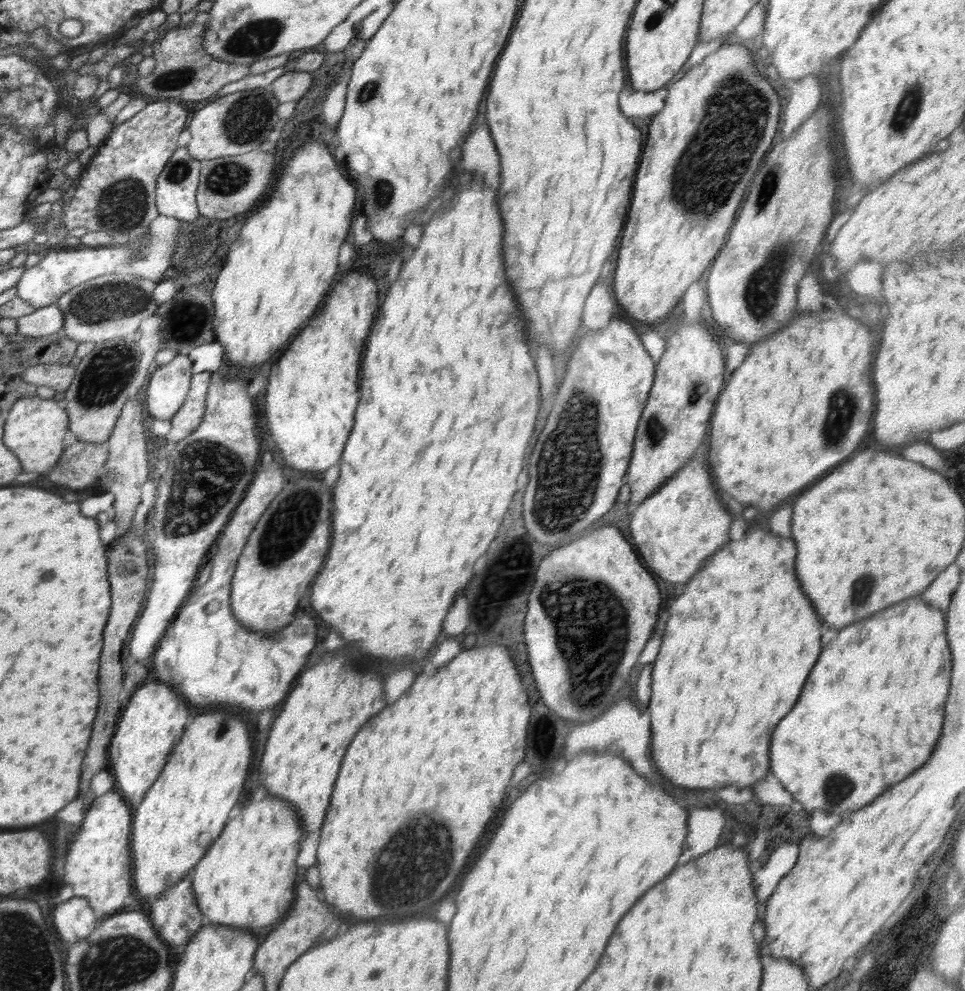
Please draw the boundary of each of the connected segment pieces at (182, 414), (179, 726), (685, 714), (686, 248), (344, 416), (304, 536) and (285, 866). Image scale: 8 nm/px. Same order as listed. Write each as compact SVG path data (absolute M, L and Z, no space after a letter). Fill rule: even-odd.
M212 372L192 375L189 391L180 410L171 418L172 426L166 439L170 444L186 439L198 429L205 415L207 390L212 380Z
M145 682L134 692L124 709L124 720L120 722L120 732L116 732L116 740L112 740L110 771L114 777L116 789L123 792L124 796L128 796L134 808L143 802L143 796L154 786L171 751L180 742L181 736L188 727L190 714L188 714L188 706L182 700L182 697L166 684Z
M752 526L750 532L744 536L744 540L728 542L728 548L722 548L709 556L705 561L706 566L692 577L686 584L686 590L674 600L670 606L670 620L666 624L666 634L662 636L662 648L656 658L656 664L652 666L652 698L648 705L647 715L650 714L652 724L652 760L654 766L658 766L660 774L672 782L672 784L686 784L680 788L700 788L700 786L738 786L738 788L750 788L756 786L760 780L766 778L768 764L770 764L770 738L772 730L794 708L798 697L804 688L810 671L814 668L820 653L822 652L821 636L824 631L824 622L816 616L814 604L802 594L800 584L796 580L796 544L794 540L786 540L780 536L772 536L764 532L760 526Z
M722 42L714 54L694 68L686 66L667 86L662 110L651 117L612 284L616 302L624 308L624 314L646 326L661 324L693 282L708 271L729 236L736 220L734 212L738 212L758 164L774 142L780 120L780 100L770 84L756 74L753 53L754 50L743 44Z
M370 274L344 276L342 282L334 286L334 292L328 296L328 300L324 300L324 304L320 306L322 312L307 321L308 326L290 344L290 348L284 352L278 363L272 365L266 392L266 416L272 440L280 450L284 464L292 470L300 470L304 474L322 474L340 460L350 430L354 426L354 414L360 400L358 370L376 308L378 292L376 282L370 280Z
M298 478L284 486L262 514L242 549L231 578L230 604L236 620L254 632L276 632L295 618L298 602L324 566L332 534L330 490L320 478Z
M267 794L260 801L244 801L240 813L227 822L220 836L192 870L191 887L196 897L196 905L204 917L204 924L221 924L244 928L244 931L264 935L282 922L295 900L294 885L299 846L305 833L303 822L295 808L287 800Z

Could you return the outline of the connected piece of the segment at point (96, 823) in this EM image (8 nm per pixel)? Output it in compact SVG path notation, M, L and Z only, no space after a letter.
M116 789L95 798L95 802L86 812L80 826L80 834L68 840L68 856L64 862L64 880L72 885L74 897L91 901L96 917L104 920L110 914L118 913L126 898L132 892L130 878L130 830L134 830L134 820L130 806L124 802Z

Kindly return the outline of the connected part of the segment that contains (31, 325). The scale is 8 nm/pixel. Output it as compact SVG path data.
M52 303L37 307L32 314L17 319L17 332L24 336L40 337L57 334L63 330L64 317L61 308Z

